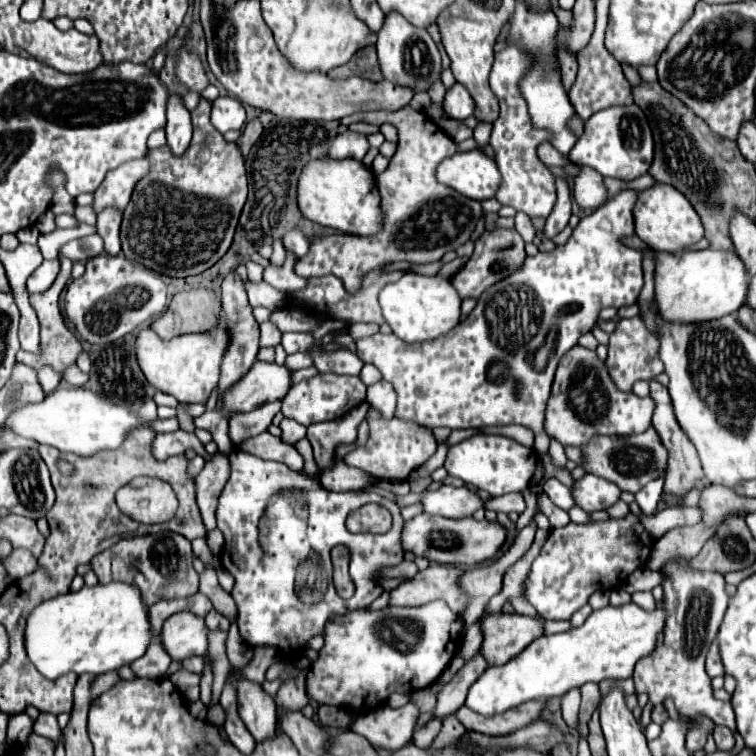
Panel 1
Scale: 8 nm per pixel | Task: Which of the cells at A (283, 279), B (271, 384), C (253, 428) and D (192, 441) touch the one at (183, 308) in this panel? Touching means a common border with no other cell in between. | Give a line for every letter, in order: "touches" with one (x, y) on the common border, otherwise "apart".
A: apart
B: apart
C: apart
D: apart

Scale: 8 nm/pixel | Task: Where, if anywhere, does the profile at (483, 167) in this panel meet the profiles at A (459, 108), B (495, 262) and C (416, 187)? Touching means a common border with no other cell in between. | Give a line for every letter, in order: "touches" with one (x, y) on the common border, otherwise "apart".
A: apart
B: apart
C: touches (450, 186)

